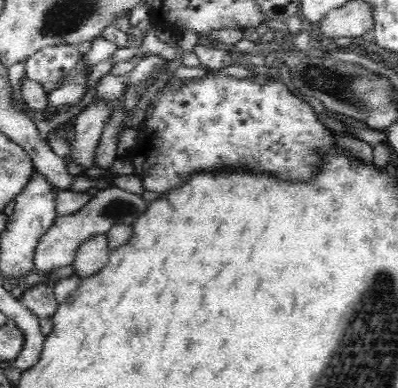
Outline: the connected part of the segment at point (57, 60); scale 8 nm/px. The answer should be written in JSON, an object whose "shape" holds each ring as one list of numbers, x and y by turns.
{"shape":[[72,45,46,46,25,59,25,74,30,79,38,81,44,90,51,92,60,85,70,67,78,62,79,56,76,47]]}

